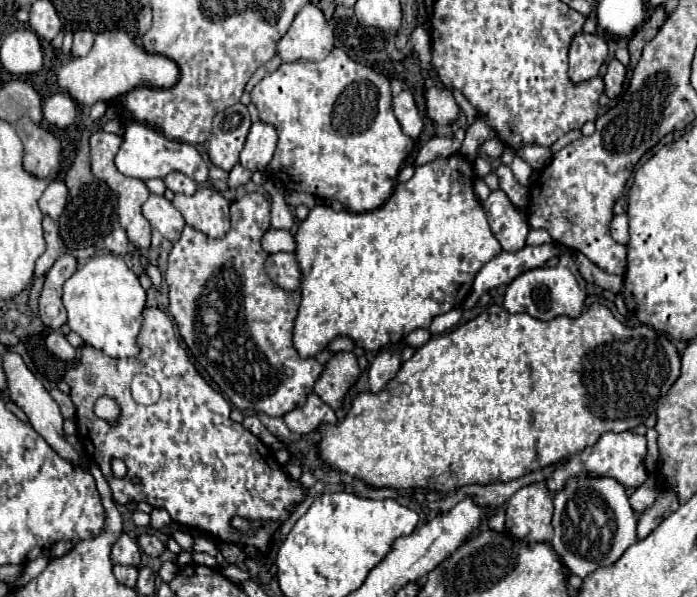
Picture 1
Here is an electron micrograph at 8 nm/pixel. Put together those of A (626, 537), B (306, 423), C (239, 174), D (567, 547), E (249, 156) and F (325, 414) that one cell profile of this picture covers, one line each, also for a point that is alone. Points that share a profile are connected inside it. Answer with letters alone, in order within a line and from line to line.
A D
B F
C
E

